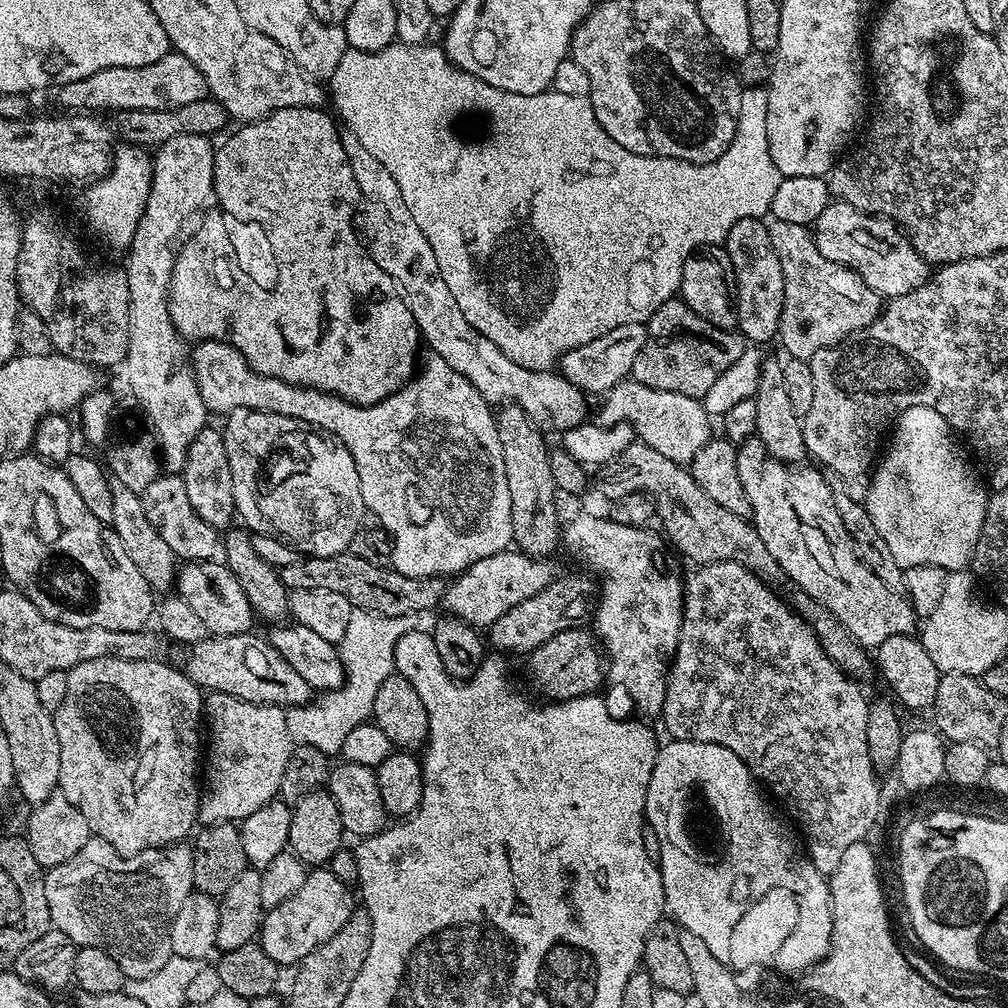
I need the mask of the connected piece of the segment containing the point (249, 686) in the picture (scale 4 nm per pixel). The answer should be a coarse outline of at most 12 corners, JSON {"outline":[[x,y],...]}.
{"outline":[[209,635],[182,671],[208,692],[296,708],[314,689],[263,635]]}

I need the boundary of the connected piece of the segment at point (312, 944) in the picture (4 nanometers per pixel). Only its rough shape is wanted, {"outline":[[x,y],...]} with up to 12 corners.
{"outline":[[327,867],[265,911],[259,946],[299,965],[357,908]]}

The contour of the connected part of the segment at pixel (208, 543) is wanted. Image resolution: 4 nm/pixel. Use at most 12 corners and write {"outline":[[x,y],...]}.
{"outline":[[180,474],[146,486],[142,506],[177,561],[211,560],[218,532],[190,506]]}

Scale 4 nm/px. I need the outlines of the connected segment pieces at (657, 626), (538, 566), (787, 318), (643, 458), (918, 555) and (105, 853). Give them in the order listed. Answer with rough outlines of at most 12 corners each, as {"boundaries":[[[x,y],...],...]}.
{"boundaries":[[[588,512],[562,528],[598,577],[607,679],[663,713],[685,581],[665,537]],[[519,550],[474,562],[445,587],[443,611],[487,630],[554,579]],[[807,227],[768,229],[778,344],[809,361],[879,318],[882,297]],[[639,442],[595,473],[605,501],[645,492],[693,565],[733,560],[786,577],[751,519],[685,465]],[[930,406],[866,501],[900,568],[967,569],[989,489]],[[100,836],[44,874],[52,928],[127,979],[173,955],[193,845]]]}

